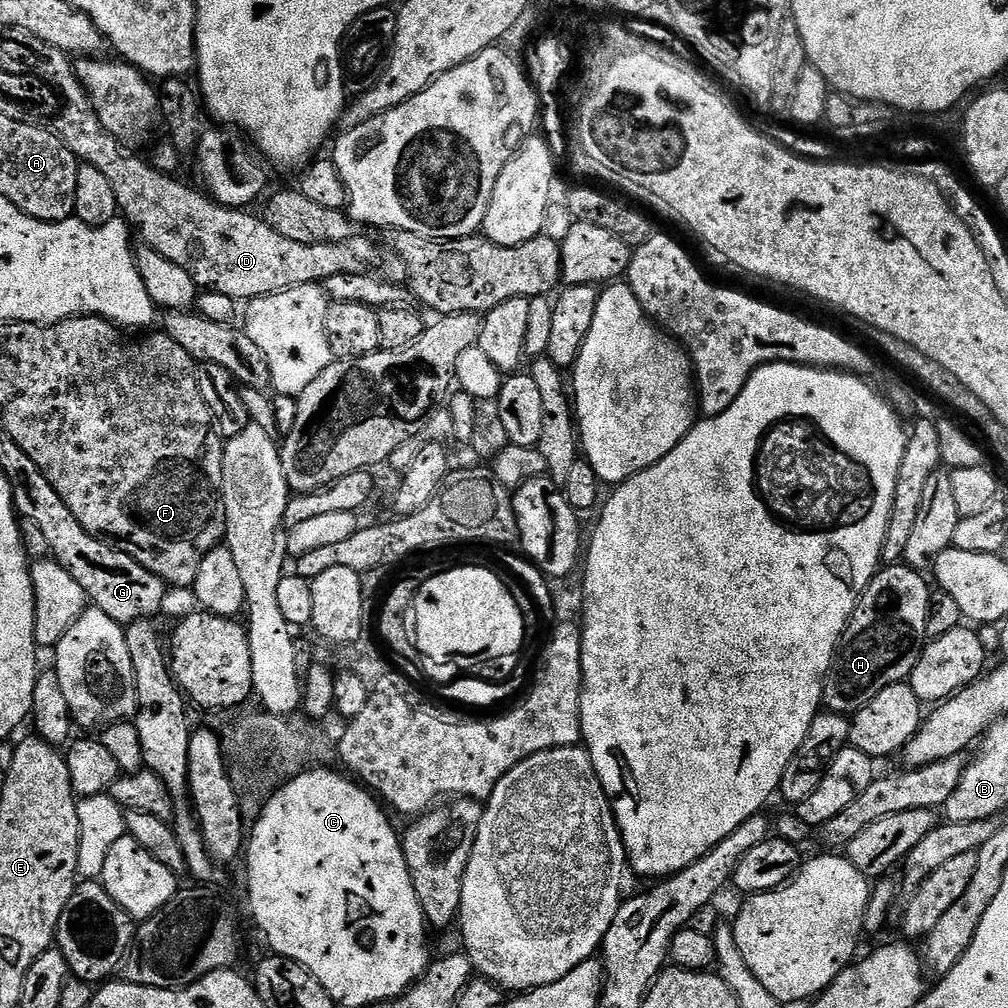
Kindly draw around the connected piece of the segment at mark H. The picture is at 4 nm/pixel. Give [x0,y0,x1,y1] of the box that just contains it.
[823,564,933,714]

